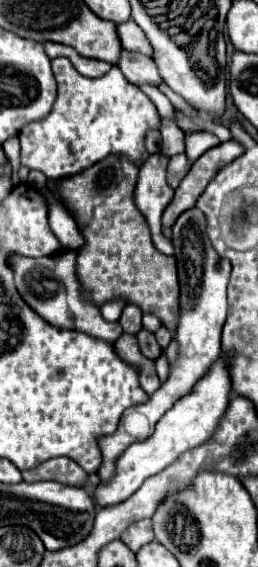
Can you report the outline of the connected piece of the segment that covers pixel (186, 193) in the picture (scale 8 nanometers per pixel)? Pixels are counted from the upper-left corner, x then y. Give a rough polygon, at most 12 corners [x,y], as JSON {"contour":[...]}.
{"contour":[[234,140],[206,150],[176,188],[162,216],[170,228],[196,206],[198,196],[224,164],[242,154]]}

